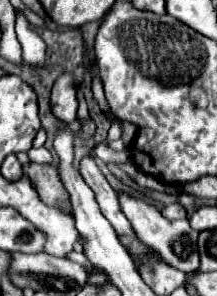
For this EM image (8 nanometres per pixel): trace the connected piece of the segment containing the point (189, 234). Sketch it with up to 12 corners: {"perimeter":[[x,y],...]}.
{"perimeter":[[117,192],[137,238],[171,266],[199,268],[189,220],[167,220],[131,192]]}

